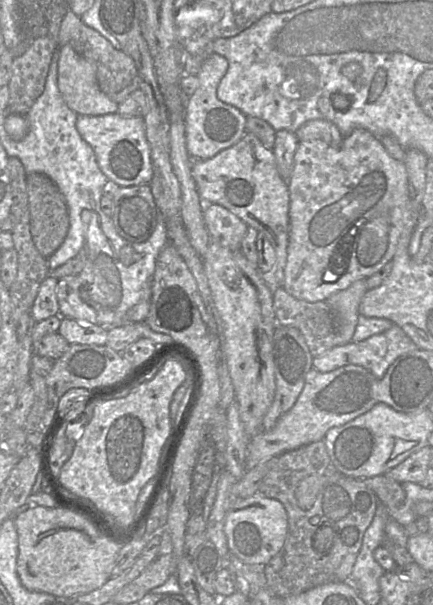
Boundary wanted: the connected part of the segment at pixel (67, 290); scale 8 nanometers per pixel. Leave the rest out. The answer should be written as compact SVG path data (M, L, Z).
M69 275L58 280L57 299L62 318L97 324L96 311L81 299L78 275Z

